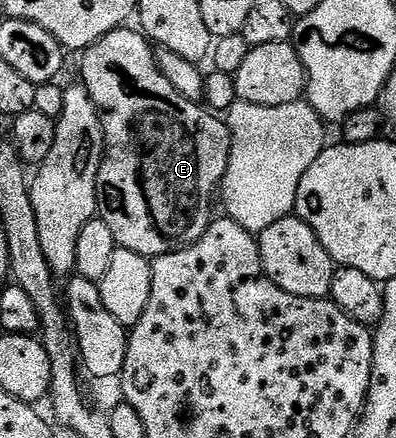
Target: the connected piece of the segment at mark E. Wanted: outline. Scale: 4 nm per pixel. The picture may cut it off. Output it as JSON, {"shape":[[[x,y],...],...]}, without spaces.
{"shape":[[[124,26],[105,34],[96,44],[91,44],[82,53],[83,76],[81,82],[89,90],[89,98],[93,98],[95,108],[99,111],[99,121],[103,123],[103,165],[99,171],[99,210],[98,215],[113,230],[113,238],[116,245],[125,250],[133,250],[137,254],[148,258],[164,256],[170,252],[180,252],[183,248],[190,248],[205,234],[213,219],[211,213],[211,199],[216,199],[220,191],[223,175],[227,169],[227,163],[231,157],[231,131],[227,128],[226,119],[220,118],[216,113],[208,110],[202,103],[181,98],[177,90],[173,90],[173,82],[161,74],[161,70],[155,61],[156,49],[152,41],[143,35],[142,31],[134,27]]]}

